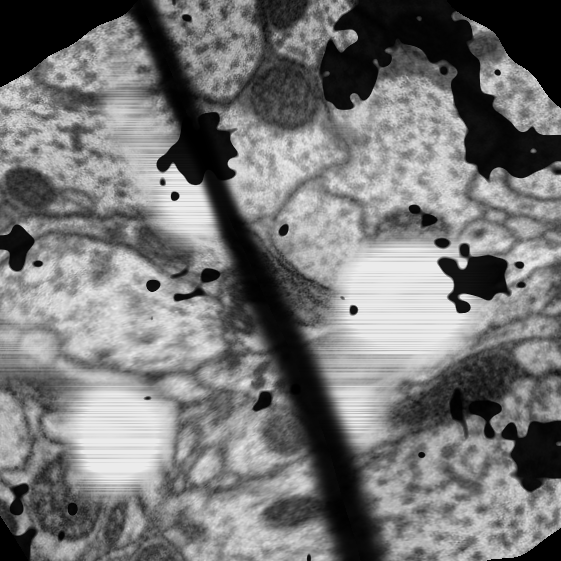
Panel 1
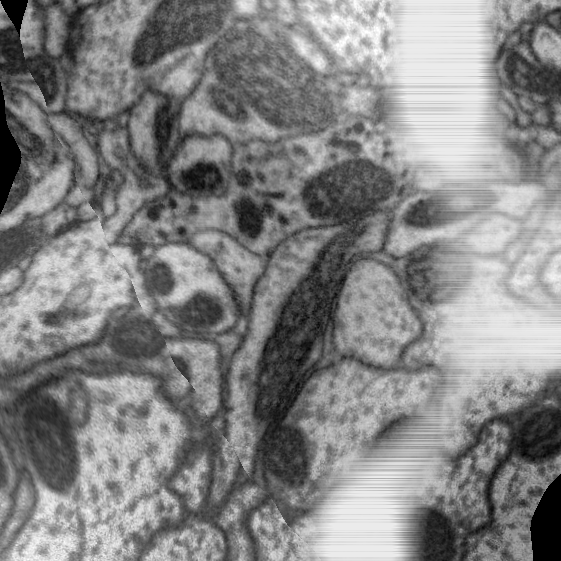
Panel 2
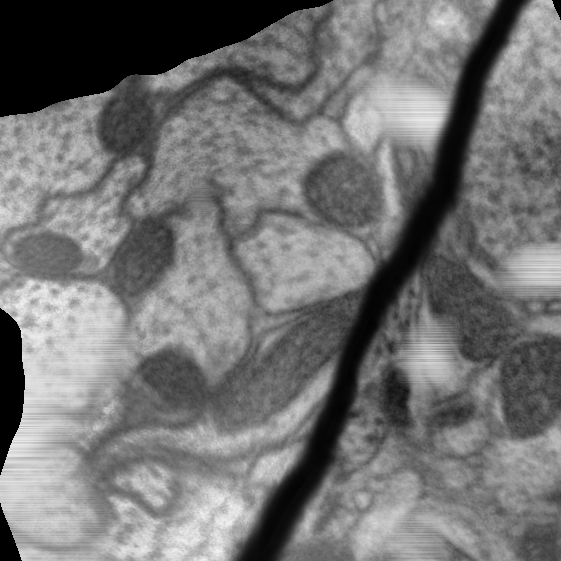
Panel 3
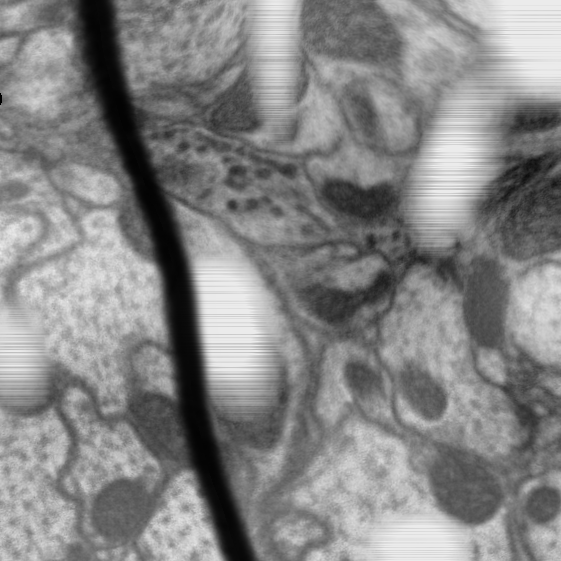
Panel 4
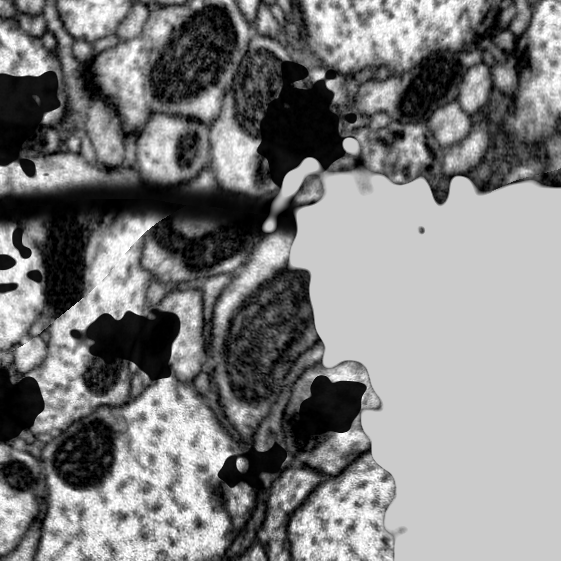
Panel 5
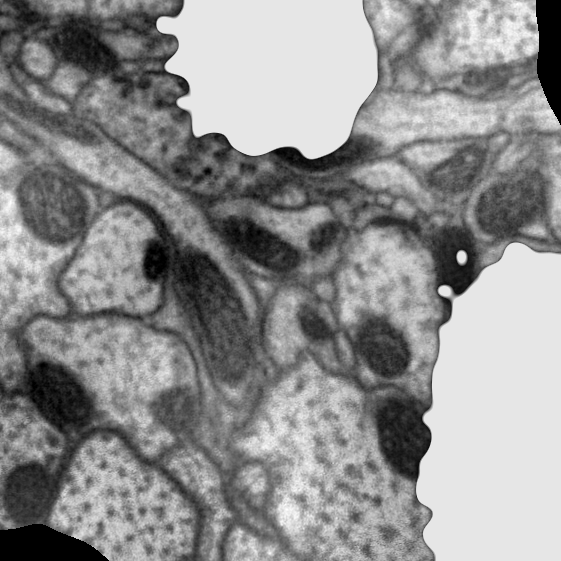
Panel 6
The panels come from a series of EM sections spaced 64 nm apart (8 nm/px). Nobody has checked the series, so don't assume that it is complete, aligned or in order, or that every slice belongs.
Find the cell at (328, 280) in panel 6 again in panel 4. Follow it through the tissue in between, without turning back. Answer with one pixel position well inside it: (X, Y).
(370, 335)

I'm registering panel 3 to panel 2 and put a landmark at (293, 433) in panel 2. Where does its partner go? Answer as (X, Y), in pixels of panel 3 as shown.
(199, 376)

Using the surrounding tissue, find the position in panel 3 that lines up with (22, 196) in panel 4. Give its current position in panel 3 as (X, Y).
(324, 51)

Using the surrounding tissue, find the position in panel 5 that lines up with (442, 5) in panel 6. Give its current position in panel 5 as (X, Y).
(71, 57)

